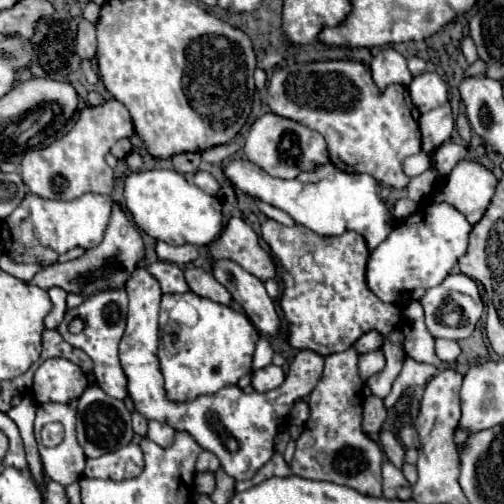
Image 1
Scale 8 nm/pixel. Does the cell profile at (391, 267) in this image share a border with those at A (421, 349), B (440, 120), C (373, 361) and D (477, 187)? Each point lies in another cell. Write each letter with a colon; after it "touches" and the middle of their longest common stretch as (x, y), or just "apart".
A: touches (410, 300)
B: touches (440, 145)
C: apart
D: touches (447, 201)

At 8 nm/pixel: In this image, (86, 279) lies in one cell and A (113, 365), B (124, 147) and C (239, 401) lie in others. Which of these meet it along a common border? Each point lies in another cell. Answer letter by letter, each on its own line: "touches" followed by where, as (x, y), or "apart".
A: touches (104, 289)
B: apart
C: touches (130, 275)

